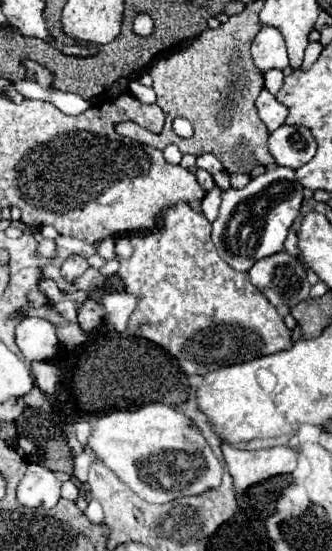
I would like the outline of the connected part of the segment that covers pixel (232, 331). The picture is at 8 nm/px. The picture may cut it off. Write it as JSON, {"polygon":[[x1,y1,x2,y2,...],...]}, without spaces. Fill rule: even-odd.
{"polygon":[[177,204,177,206,173,206,173,208,163,210,161,220,159,220,159,226,157,226,155,230,151,230,151,232,133,234,133,236,131,236,131,244,133,244,133,256,127,258,127,260,117,258,117,260,121,262,121,268,119,268,117,274,119,274,121,280,125,282,125,290,131,292,131,294,135,294,135,296,139,296,139,304,137,304,137,308,135,308,135,312,131,314,131,320,129,320,129,330,131,330,131,332,139,330,143,338,147,338,147,340,151,340,151,342,163,346,165,350,169,350,169,352,179,360,179,366,181,366,181,370,183,370,185,374,189,374,189,376,191,376,191,374,201,374,201,376,205,376,207,372,213,372,213,370,217,370,217,368,223,368,223,366,229,366,229,364,239,364,239,362,245,362,245,360,253,360,255,356,267,356,267,354,275,354,275,352,281,352,281,350,289,350,289,348,293,346,293,340,291,340,293,332,285,326,285,322,283,322,283,318,279,316,277,308,265,298,265,294,261,294,261,290,257,290,257,288,249,282,249,274,247,274,247,272,237,272,237,270,233,270,233,268,217,254,217,250,215,250,215,246,213,246,213,240,211,240,211,224,207,222,207,218,205,218,203,214,195,212,189,204]]}

